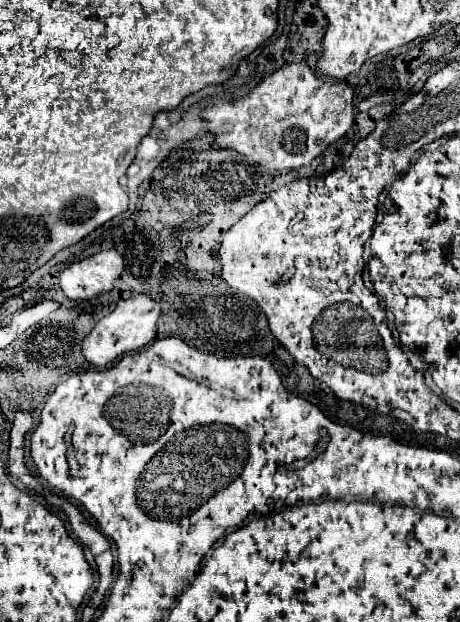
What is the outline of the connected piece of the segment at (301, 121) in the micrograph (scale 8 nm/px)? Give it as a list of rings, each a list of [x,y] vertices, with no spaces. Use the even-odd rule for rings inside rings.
[[[287,64],[275,74],[267,74],[259,86],[239,102],[217,102],[203,110],[203,118],[209,122],[209,132],[215,136],[219,146],[233,148],[247,156],[251,164],[259,164],[265,170],[291,172],[309,164],[325,148],[339,140],[353,124],[353,96],[355,88],[345,80],[325,80],[307,64]]]

